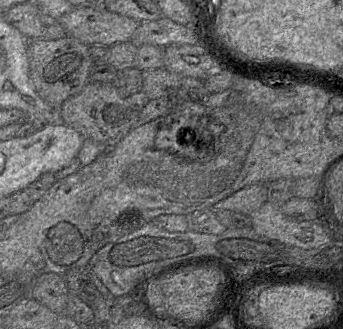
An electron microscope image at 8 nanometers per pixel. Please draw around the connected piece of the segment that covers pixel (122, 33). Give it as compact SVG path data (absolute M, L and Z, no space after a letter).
M75 7L63 14L58 22L69 35L86 45L112 46L128 42L139 22L109 11L105 7Z

